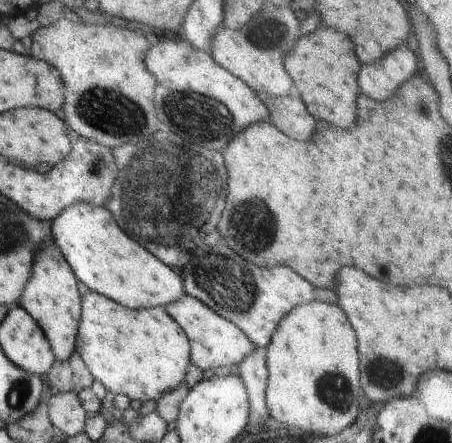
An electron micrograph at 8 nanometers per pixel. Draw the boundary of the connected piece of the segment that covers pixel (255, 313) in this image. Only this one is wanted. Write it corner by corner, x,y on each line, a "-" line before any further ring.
226,244
216,246
200,246
194,258
183,268
183,290
186,294
201,300
222,318
232,322
250,339
256,348
266,348
279,322
295,306
324,300
338,302
338,296
326,288
314,288
300,274
296,274
288,266
260,268
244,262
238,254
234,254

